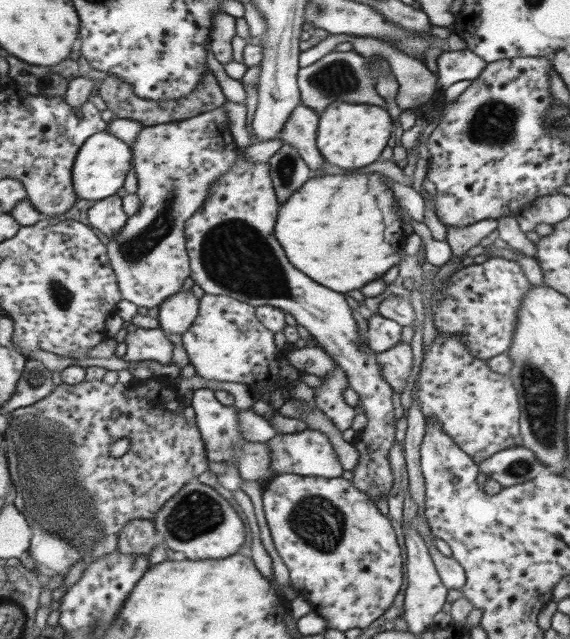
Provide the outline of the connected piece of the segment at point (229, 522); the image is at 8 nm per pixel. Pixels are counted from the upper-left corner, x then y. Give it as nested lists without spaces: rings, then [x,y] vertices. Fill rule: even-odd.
[[[197,480],[182,488],[155,515],[154,526],[163,545],[183,552],[186,559],[220,559],[232,556],[246,540],[246,526],[226,498]]]

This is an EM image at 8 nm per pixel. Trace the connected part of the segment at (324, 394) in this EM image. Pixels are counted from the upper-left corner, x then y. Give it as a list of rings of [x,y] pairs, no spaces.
[[[334,362],[334,370],[328,376],[320,376],[320,378],[323,384],[314,388],[316,394],[314,405],[344,433],[351,428],[358,409],[349,406],[343,398],[343,390],[348,389],[350,380],[338,362]]]

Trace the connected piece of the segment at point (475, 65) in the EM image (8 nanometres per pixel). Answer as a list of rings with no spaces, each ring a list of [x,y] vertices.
[[[466,48],[452,51],[446,49],[438,56],[437,89],[438,93],[460,80],[474,80],[486,68],[486,62]]]

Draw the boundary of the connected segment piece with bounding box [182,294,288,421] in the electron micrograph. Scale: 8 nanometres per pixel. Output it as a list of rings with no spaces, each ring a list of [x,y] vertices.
[[[208,294],[202,295],[199,300],[198,316],[182,335],[182,346],[186,349],[189,364],[194,365],[196,374],[208,380],[241,382],[252,388],[256,386],[255,405],[250,410],[270,420],[277,410],[270,402],[261,401],[262,395],[278,388],[288,389],[288,383],[280,378],[280,361],[284,352],[276,347],[275,334],[258,320],[255,308],[250,304],[230,296]]]

